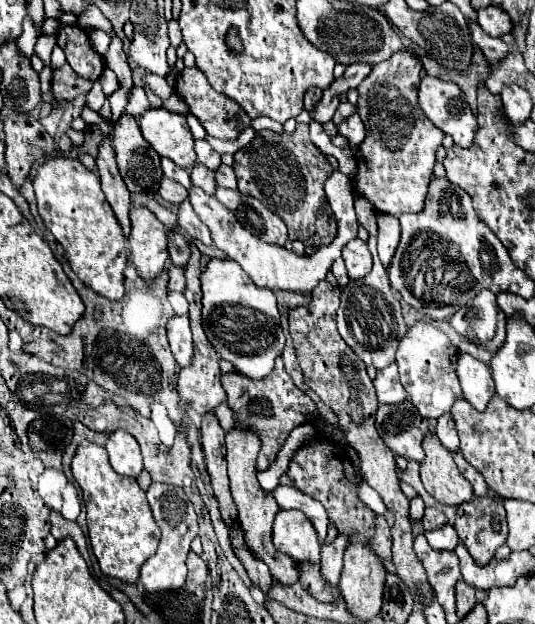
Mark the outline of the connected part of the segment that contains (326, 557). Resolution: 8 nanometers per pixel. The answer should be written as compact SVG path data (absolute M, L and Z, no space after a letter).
M338 534L338 538L332 542L332 544L324 544L322 546L322 562L320 562L320 572L322 572L322 578L332 586L336 588L338 586L338 580L340 580L340 572L342 572L342 554L344 554L344 548L348 546L348 538Z

